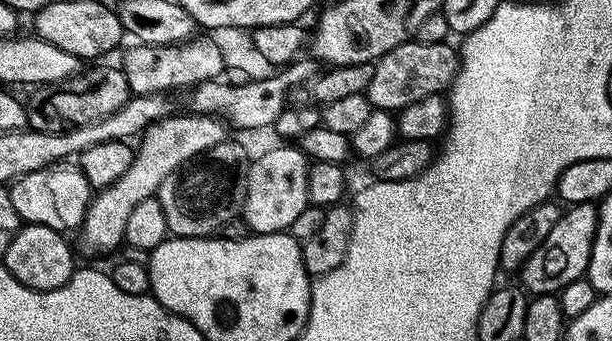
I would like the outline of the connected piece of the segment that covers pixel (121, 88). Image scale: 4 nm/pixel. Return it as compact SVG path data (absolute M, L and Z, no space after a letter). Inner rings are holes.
M103 65L100 69L81 71L75 77L62 81L59 85L40 85L37 93L47 105L27 105L27 123L36 133L66 133L79 125L89 125L105 119L121 107L133 94L125 79L122 68Z

